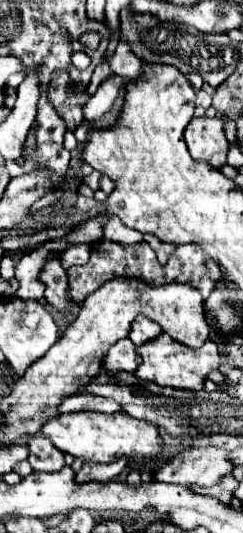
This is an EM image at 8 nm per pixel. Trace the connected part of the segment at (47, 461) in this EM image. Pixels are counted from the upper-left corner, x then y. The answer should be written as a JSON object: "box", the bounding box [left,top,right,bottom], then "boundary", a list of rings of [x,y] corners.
{"box":[29,434,65,472],"boundary":[[[37,434],[29,440],[29,464],[39,472],[57,472],[65,466],[65,456],[45,436]]]}

